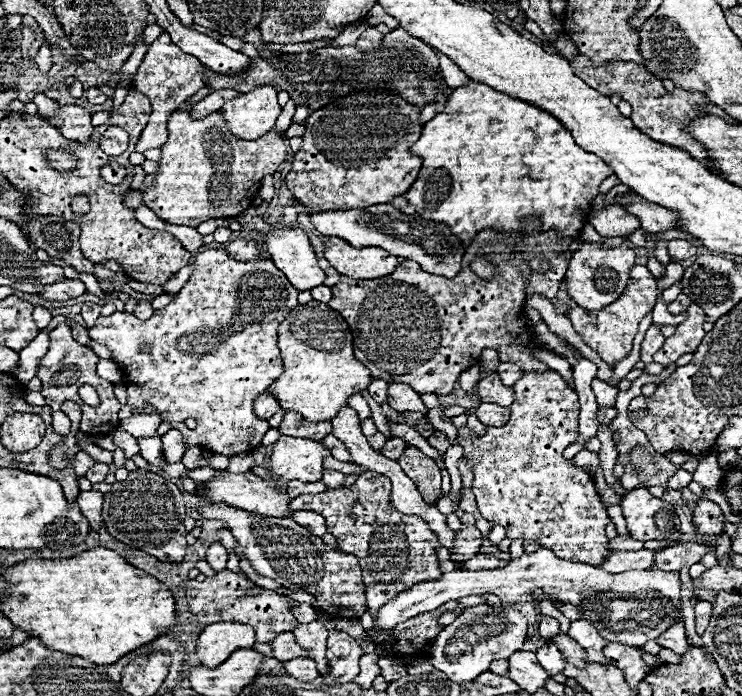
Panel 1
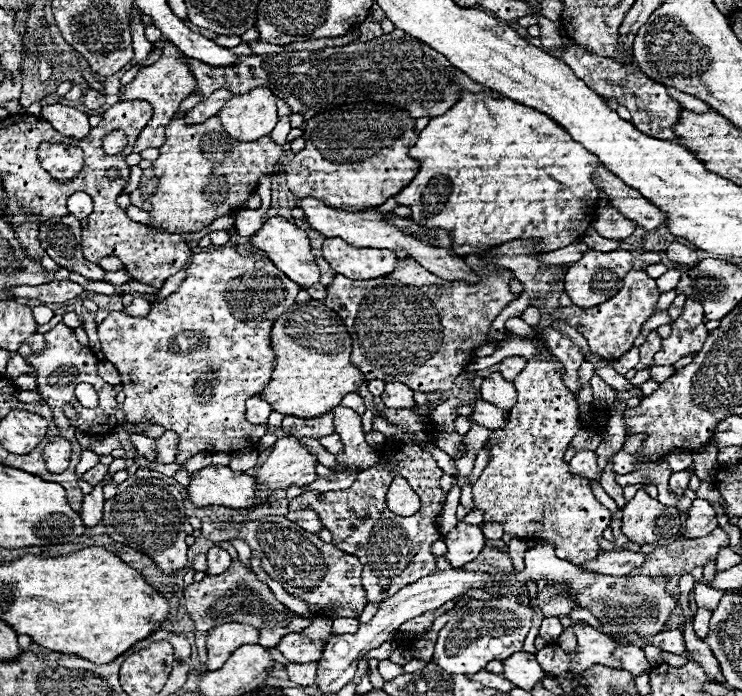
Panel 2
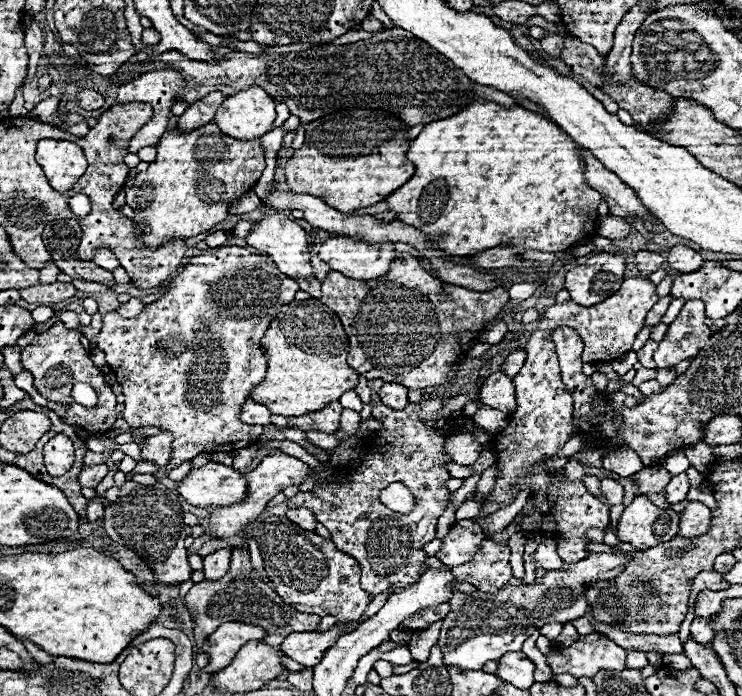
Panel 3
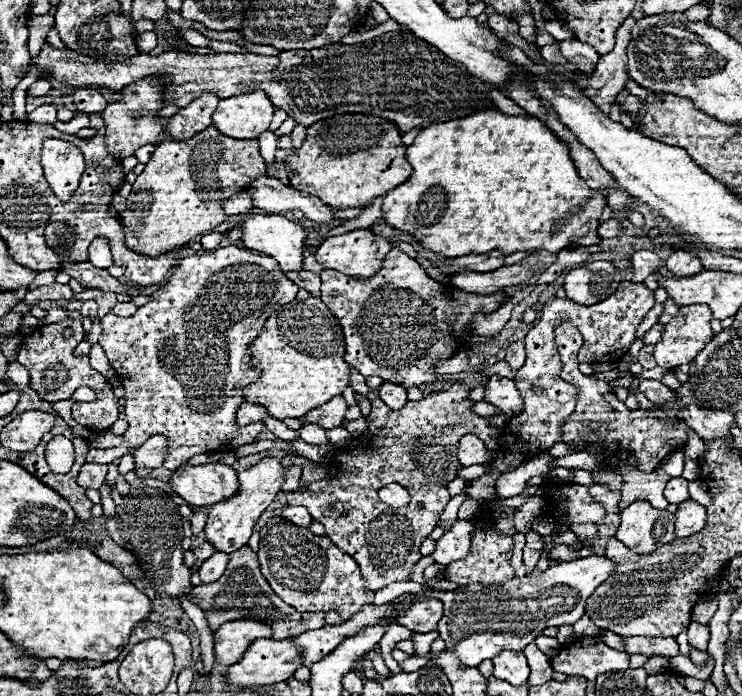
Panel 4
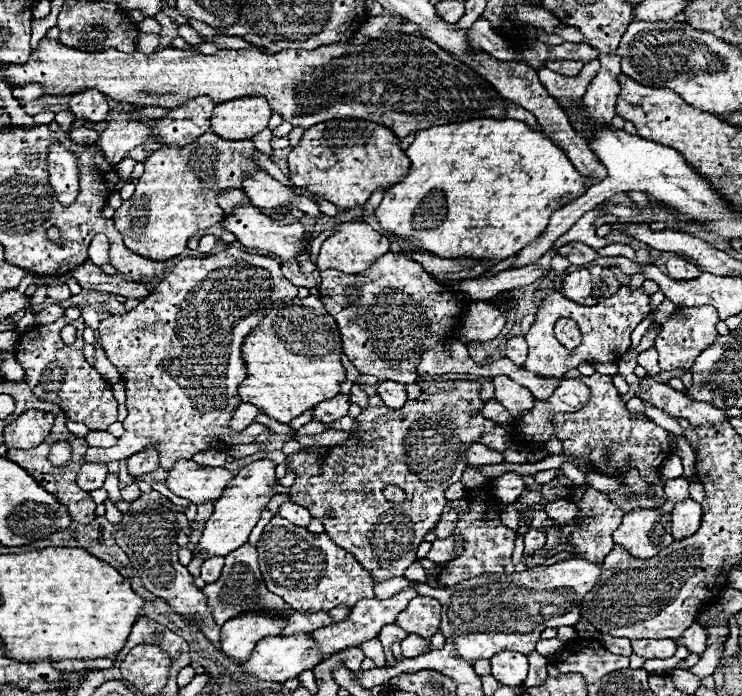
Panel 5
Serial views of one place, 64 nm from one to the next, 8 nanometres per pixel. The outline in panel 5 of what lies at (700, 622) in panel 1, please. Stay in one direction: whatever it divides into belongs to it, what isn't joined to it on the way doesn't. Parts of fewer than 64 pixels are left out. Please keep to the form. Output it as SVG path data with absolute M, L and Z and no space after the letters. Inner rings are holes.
M694 622L694 624L682 634L682 640L684 640L686 648L688 648L690 652L694 652L694 654L702 654L702 652L706 650L706 638L708 638L708 634L706 634L706 630L704 630L698 622Z

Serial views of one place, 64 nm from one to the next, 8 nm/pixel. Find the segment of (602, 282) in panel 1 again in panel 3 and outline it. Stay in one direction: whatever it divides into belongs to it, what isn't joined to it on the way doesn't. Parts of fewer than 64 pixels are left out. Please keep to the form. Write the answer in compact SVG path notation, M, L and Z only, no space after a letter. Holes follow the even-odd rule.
M596 254L586 264L574 266L566 274L566 290L572 302L580 306L594 306L620 290L624 280L628 256L618 254Z

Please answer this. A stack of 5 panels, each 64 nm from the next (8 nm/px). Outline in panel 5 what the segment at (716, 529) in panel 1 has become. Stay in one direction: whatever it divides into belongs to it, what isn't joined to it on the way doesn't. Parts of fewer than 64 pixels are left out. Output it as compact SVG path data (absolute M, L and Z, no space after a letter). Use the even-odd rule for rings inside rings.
M688 498L680 504L674 504L674 510L672 510L674 540L692 536L700 528L700 522L702 522L702 508L698 502Z

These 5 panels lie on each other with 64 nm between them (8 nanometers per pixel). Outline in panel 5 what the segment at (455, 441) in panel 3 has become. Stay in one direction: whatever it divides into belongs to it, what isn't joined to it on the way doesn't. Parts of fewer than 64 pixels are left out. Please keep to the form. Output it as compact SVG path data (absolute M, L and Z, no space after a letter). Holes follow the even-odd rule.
M470 444L466 450L466 462L472 466L482 464L500 464L503 462L502 454L494 450L488 450L484 444Z

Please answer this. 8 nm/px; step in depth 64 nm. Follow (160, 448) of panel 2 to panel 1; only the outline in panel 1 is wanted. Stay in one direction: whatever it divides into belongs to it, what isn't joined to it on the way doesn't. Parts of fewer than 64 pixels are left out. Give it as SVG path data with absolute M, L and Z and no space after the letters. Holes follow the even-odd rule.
M170 430L162 436L162 448L164 448L164 456L168 458L170 464L180 462L184 452L186 452L186 444L182 440L182 434L178 430Z

